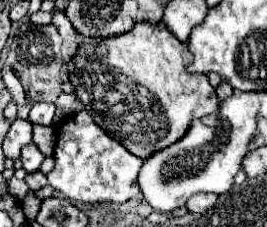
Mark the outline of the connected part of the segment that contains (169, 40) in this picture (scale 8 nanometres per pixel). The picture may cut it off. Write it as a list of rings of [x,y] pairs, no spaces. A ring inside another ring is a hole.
[[[137,24],[133,32],[115,36],[115,40],[85,40],[77,56],[67,64],[69,80],[75,86],[75,94],[87,106],[93,120],[117,142],[121,142],[131,154],[149,158],[151,154],[165,150],[179,142],[195,118],[203,118],[219,112],[219,100],[215,88],[205,74],[193,74],[187,70],[191,54],[183,42],[179,42],[163,24],[153,28],[151,24]],[[115,92],[115,102],[105,102],[105,96]]]

